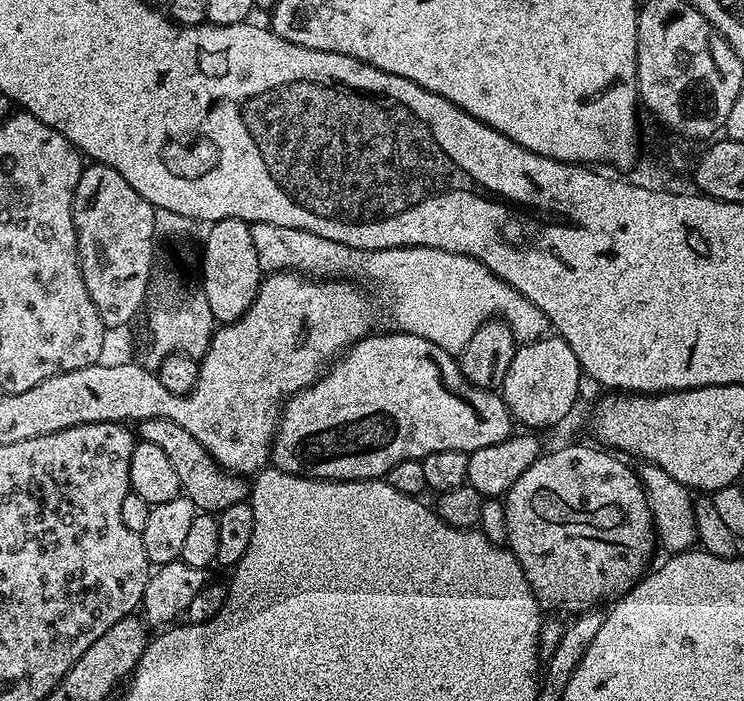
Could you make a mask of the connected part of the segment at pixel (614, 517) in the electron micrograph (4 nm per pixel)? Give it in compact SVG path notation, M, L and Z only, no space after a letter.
M568 444L553 452L545 451L503 497L507 547L522 566L541 609L553 608L556 614L590 612L603 600L623 596L645 575L652 544L654 548L657 543L652 511L639 475L633 469L631 472L619 455L589 444Z

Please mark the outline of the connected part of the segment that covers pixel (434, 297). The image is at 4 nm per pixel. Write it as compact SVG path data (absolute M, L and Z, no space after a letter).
M273 224L251 225L254 238L254 250L258 250L258 262L261 273L294 272L305 278L347 278L352 280L369 280L374 287L380 288L376 296L388 315L393 329L398 332L409 332L415 336L434 342L442 350L459 354L474 338L474 330L487 324L493 318L502 317L503 323L512 330L512 336L518 342L539 340L549 331L550 325L546 314L534 306L526 297L511 288L502 278L498 278L484 265L474 258L454 254L437 248L383 248L373 252L364 252L360 248L342 246L338 242L330 242L330 238L322 238L318 234L310 234L306 230L279 228Z

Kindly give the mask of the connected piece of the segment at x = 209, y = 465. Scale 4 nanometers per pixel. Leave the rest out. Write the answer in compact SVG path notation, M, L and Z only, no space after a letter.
M141 420L138 424L138 436L140 440L154 442L154 446L158 446L166 454L166 458L170 458L174 470L178 473L181 493L187 496L190 502L194 502L194 506L201 513L219 514L222 510L226 510L226 506L243 504L249 499L249 481L220 467L218 461L206 450L206 446L202 446L202 442L194 438L194 434L182 430L178 422Z

